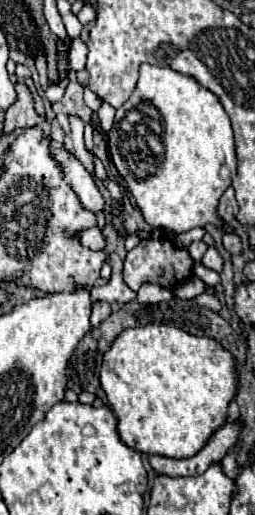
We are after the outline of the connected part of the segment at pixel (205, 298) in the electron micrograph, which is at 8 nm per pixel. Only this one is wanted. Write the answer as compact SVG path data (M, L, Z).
M204 292L204 294L200 294L200 296L196 298L196 302L198 302L200 306L204 306L204 308L210 308L210 310L216 310L216 312L220 312L220 302L218 302L218 298L216 298L214 294L208 294L208 292Z

